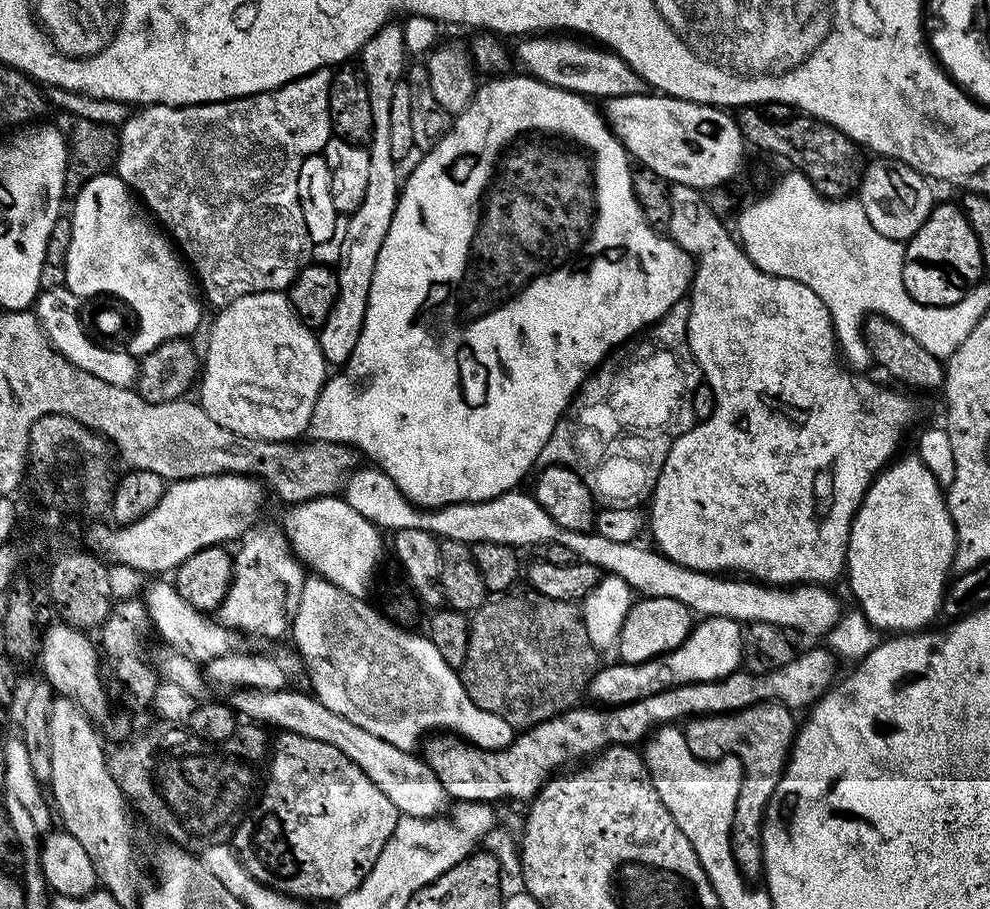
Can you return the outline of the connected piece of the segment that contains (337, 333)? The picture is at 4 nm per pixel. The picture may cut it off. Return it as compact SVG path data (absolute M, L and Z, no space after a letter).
M396 30L385 42L381 52L376 52L374 45L372 42L365 44L358 60L366 74L370 110L374 114L372 139L366 144L370 154L370 174L366 178L369 183L366 186L366 198L362 198L362 206L358 206L358 210L347 217L348 225L345 228L343 225L344 241L340 244L340 264L336 268L338 298L334 302L334 310L330 310L330 318L326 318L324 325L318 329L320 349L324 363L328 366L342 366L350 354L354 354L354 346L358 346L370 298L370 282L374 282L374 262L378 258L378 250L382 250L382 242L386 242L386 230L390 230L402 187L402 176L396 173L398 162L390 150L390 102L394 102L394 90L405 79L410 53L404 47L404 33L400 30Z

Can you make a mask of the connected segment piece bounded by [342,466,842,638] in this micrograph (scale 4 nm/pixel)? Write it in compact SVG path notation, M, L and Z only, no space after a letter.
M375 466L357 467L342 485L342 499L362 518L381 530L395 534L402 530L426 530L440 540L457 540L469 546L478 542L498 542L499 544L561 544L570 550L579 563L599 568L601 573L622 578L632 587L633 593L641 597L674 598L682 602L697 617L713 616L739 620L747 626L754 622L770 622L774 626L792 628L801 637L827 637L842 615L840 600L823 584L797 582L791 586L773 586L755 578L732 578L724 574L702 572L699 568L688 568L685 564L675 564L667 556L651 547L643 548L640 542L610 542L594 530L575 532L566 530L542 510L535 495L528 496L521 490L504 492L482 502L447 504L441 508L419 508L409 502L402 490Z

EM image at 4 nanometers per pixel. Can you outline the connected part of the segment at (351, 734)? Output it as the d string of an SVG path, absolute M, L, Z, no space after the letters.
M290 688L266 692L239 689L232 694L230 703L237 713L246 715L243 717L255 723L264 726L272 724L279 731L296 733L334 746L362 769L366 776L390 798L390 802L394 803L401 815L431 819L449 809L449 794L423 757L414 756L409 749L396 747L370 731L355 726L349 719L342 718L332 710L327 710L315 695L305 692L290 690Z

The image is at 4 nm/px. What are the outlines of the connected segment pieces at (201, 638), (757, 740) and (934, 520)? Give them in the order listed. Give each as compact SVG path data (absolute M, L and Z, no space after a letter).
M156 578L153 580L156 581L142 593L142 599L144 605L148 607L151 627L155 631L156 628L160 631L161 638L168 643L165 645L197 662L207 662L219 656L227 656L237 647L237 637L232 629L225 628L211 615L190 606L190 602L186 602L186 598L182 598L182 594L178 594L175 583L171 579Z
M765 700L763 704L751 704L737 712L705 714L687 721L686 735L689 741L709 740L712 744L725 744L728 747L725 749L740 759L744 768L742 790L738 792L738 802L734 808L732 853L741 874L749 882L759 881L764 875L764 811L767 810L768 803L773 803L776 787L784 777L784 767L788 765L792 742L796 739L798 720L792 716L795 716L793 709Z
M919 455L902 456L885 466L866 490L852 520L846 565L846 581L864 617L878 630L889 628L892 634L908 634L931 625L928 623L935 618L936 612L938 616L944 603L956 553L956 531L948 513L945 489Z

